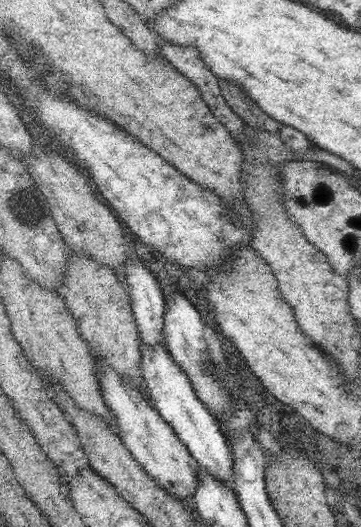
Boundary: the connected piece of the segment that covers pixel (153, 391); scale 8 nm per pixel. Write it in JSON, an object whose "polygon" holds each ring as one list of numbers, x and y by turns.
{"polygon":[[142,343,139,350,142,378,150,393,150,398,154,401,153,406,161,414,161,417,173,426,175,433,187,446,191,455,199,462,200,467,207,469,211,476,225,482,227,488,234,491,232,474,234,461,231,448,227,445,225,434,221,431,217,418,195,394,195,388,191,385,189,376,173,360,173,356,166,349,165,344,146,345]]}

